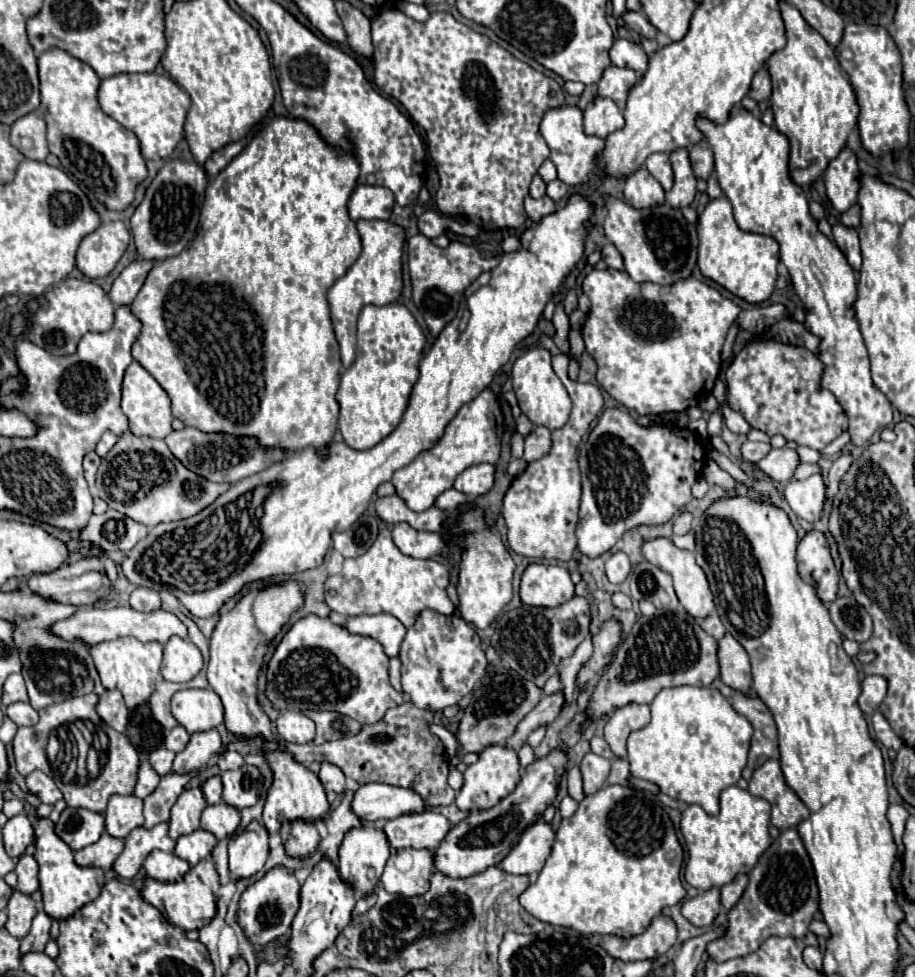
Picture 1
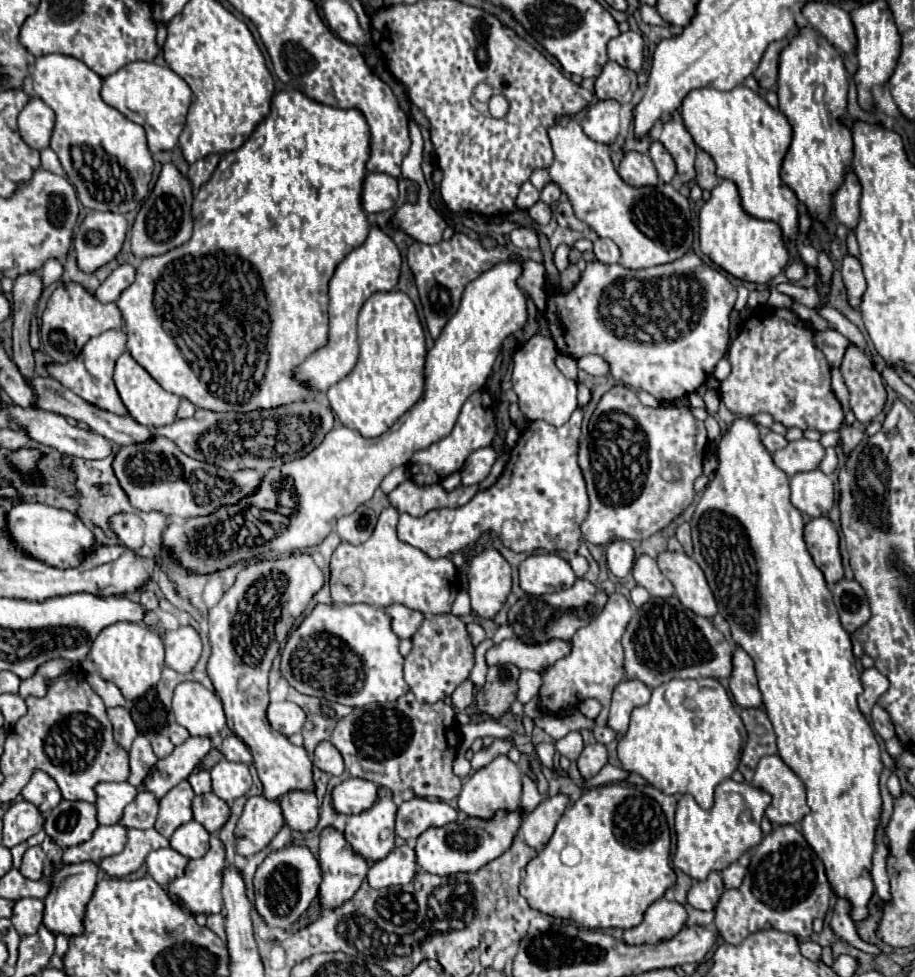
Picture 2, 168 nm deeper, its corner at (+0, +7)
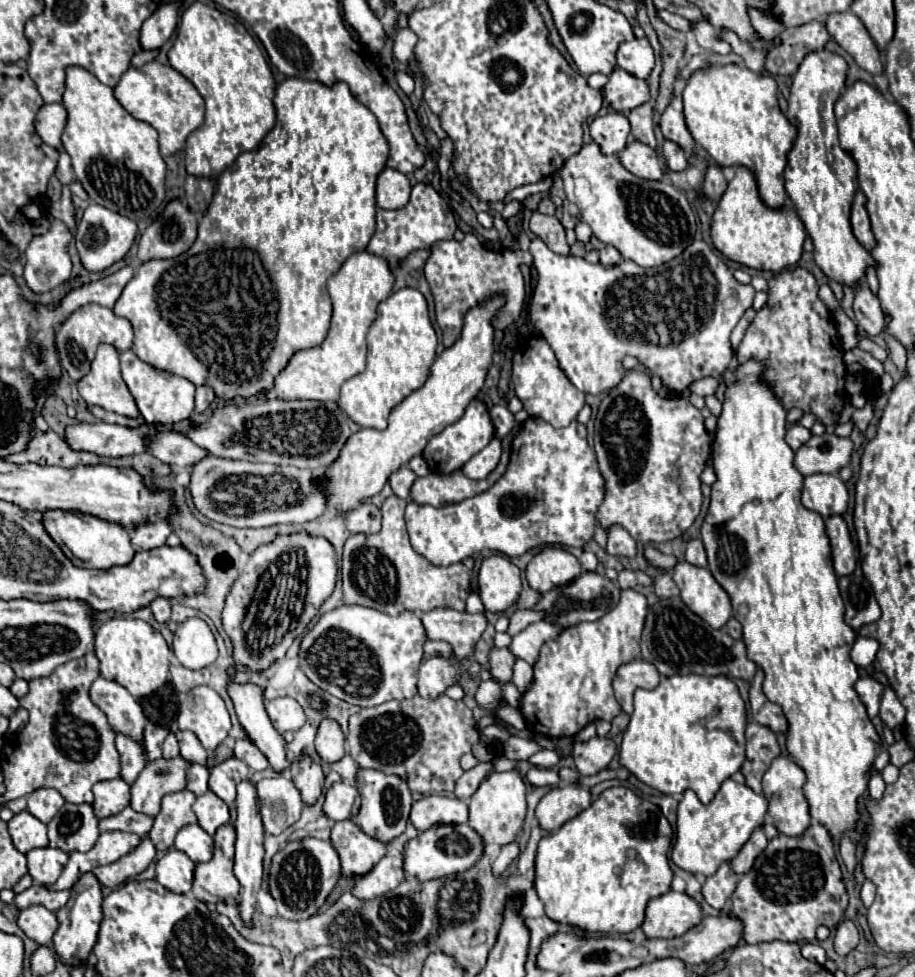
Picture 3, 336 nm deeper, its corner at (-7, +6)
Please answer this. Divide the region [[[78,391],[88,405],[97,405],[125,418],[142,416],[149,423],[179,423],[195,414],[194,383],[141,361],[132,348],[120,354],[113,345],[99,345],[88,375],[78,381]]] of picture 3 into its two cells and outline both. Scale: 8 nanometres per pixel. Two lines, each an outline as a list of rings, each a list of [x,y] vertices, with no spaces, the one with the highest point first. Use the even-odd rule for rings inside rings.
[[[99,345],[88,375],[78,381],[78,391],[88,405],[97,405],[125,418],[140,416],[139,408],[123,382],[120,353],[113,345]]]
[[[130,348],[120,354],[120,371],[128,392],[133,396],[136,408],[144,422],[149,423],[179,423],[195,414],[194,398],[196,386],[185,377],[152,367],[149,363],[141,361],[134,350]]]

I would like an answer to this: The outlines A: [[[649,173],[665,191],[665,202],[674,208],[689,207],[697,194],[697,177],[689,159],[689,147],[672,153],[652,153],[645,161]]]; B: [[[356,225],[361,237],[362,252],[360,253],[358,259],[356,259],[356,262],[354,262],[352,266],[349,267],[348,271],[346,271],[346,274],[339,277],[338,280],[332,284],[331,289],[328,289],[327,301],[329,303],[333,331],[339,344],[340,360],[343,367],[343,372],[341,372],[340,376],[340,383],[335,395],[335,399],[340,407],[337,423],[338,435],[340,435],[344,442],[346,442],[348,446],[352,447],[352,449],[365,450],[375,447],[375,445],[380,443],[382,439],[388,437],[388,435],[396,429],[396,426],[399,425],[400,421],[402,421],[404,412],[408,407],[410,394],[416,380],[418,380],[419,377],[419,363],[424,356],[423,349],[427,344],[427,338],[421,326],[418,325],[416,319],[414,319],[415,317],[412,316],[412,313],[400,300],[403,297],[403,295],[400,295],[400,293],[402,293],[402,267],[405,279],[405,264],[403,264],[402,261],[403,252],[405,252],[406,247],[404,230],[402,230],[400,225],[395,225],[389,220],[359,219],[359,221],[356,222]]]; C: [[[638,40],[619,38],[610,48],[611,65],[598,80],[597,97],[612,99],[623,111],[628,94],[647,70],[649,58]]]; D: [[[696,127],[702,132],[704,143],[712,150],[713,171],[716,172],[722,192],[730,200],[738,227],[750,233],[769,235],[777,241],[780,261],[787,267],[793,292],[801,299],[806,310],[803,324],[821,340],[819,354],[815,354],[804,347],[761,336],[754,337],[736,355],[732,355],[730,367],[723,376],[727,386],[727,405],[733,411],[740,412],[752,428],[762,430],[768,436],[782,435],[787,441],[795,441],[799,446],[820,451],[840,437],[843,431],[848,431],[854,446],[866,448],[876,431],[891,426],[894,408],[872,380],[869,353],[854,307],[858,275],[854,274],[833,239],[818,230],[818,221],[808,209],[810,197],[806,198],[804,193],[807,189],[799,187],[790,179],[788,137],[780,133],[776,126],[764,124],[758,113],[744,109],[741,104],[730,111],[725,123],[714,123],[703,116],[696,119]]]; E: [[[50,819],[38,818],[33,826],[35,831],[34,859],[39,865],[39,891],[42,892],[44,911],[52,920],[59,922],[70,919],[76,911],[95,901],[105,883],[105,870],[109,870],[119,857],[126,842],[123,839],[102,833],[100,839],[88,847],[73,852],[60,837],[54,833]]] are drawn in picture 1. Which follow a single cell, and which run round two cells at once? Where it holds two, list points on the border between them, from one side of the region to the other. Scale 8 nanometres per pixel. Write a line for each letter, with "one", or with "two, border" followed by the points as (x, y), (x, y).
A: two, border (669, 154), (673, 182), (671, 187), (665, 192)
B: two, border (400, 300), (382, 305), (370, 303), (358, 313), (356, 319), (355, 358), (343, 370)
C: two, border (611, 65), (615, 64), (630, 68), (639, 77)
D: two, border (817, 354), (824, 366), (820, 385), (831, 392), (843, 409), (848, 419), (847, 430)
E: two, border (74, 852), (73, 859), (78, 864), (82, 866), (98, 866), (104, 870)

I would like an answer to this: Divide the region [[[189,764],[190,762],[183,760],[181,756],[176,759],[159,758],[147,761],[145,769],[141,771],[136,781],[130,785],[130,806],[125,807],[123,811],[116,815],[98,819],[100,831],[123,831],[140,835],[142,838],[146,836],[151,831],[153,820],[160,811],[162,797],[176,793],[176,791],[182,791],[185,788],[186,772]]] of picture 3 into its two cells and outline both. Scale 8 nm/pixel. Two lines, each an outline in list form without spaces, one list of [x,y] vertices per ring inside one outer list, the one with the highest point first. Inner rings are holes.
[[[181,756],[176,759],[154,759],[146,762],[145,769],[131,786],[130,806],[137,813],[155,818],[163,796],[182,791],[190,762]]]
[[[127,806],[116,815],[98,819],[98,827],[101,832],[123,831],[140,835],[143,838],[151,831],[153,820],[154,818],[148,817],[147,814],[137,813],[131,806]]]

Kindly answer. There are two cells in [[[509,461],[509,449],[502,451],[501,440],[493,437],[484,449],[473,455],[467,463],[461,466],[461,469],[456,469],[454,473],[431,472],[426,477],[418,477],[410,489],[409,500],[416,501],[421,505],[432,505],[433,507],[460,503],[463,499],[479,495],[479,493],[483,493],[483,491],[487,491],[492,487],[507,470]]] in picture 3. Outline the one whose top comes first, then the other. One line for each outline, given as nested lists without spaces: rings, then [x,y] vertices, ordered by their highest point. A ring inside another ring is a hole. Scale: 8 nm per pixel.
[[[493,437],[489,444],[479,453],[476,453],[461,466],[461,471],[472,480],[485,479],[497,464],[499,464],[500,457],[502,456],[501,440]]]
[[[505,449],[497,467],[480,480],[469,479],[461,469],[456,469],[454,473],[431,472],[426,477],[418,477],[410,489],[409,500],[433,507],[460,503],[492,487],[507,470],[509,461],[510,451]]]

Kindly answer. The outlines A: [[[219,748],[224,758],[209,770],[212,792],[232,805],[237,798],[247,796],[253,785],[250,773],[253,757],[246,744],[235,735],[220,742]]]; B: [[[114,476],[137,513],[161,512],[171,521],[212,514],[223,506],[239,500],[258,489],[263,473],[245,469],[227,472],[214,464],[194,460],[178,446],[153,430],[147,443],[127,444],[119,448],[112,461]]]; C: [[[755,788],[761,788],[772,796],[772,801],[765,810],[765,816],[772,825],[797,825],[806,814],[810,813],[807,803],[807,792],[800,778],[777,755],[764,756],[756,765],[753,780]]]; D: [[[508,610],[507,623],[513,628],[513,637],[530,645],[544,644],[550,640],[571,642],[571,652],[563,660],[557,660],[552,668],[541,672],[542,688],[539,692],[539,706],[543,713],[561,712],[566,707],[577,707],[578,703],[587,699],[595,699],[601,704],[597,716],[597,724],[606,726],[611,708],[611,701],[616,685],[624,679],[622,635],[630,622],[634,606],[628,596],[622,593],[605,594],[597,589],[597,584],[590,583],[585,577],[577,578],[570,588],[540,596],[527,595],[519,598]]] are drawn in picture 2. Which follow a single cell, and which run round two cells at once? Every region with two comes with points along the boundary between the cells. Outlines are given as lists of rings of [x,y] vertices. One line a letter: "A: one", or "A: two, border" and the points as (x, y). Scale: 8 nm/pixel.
A: two, border (224, 759), (242, 761), (251, 766)
B: one
C: one
D: two, border (609, 595), (599, 613), (589, 623), (581, 627), (571, 637), (571, 641)

